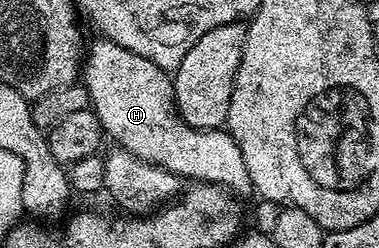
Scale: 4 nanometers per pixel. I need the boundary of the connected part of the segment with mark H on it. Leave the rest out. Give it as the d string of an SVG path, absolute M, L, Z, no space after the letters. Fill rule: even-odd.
M97 38L93 45L88 45L83 56L83 83L89 91L91 111L97 115L101 123L101 131L109 136L120 147L135 154L140 160L155 164L158 168L166 168L177 177L189 179L189 182L216 184L238 198L245 198L253 192L253 183L247 174L247 166L243 162L243 154L239 146L231 139L228 131L210 130L208 128L192 128L183 122L177 112L177 103L173 93L173 82L170 73L165 72L155 62L143 58L139 54L131 54L123 46L104 38Z

